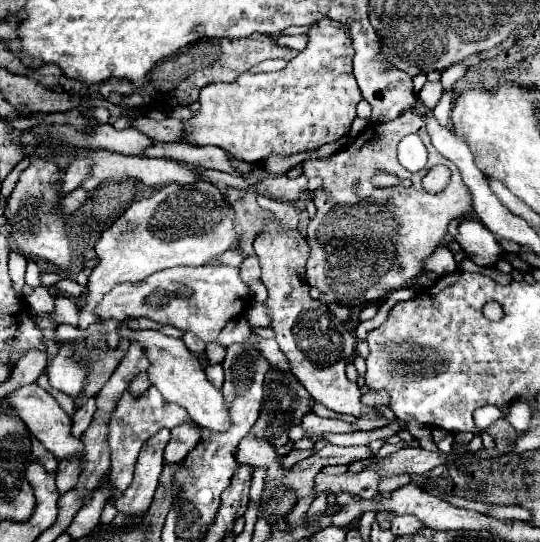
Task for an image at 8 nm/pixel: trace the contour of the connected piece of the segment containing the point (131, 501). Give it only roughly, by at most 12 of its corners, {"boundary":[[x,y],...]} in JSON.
{"boundary":[[170,430],[144,442],[132,484],[112,500],[126,516],[144,516],[164,466]]}

